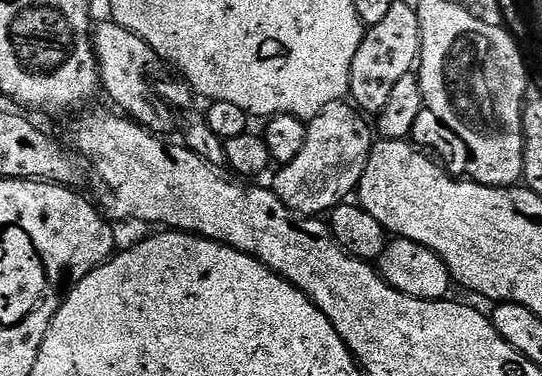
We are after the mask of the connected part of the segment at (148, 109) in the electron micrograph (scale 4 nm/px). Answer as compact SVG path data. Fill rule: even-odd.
M105 20L93 27L94 55L98 61L98 80L101 89L115 102L117 109L123 115L129 116L145 130L159 136L169 135L170 129L175 129L176 114L170 105L158 95L155 83L150 83L146 75L146 65L155 61L156 55L150 46L140 40L128 28L113 20Z

